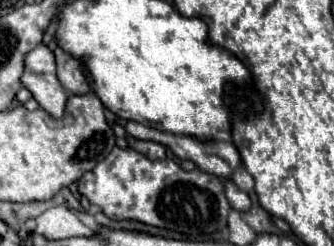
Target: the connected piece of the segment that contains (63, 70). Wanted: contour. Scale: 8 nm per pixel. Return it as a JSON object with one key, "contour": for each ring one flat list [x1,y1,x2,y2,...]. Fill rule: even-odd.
{"contour":[[61,47,55,49,55,57,57,57,57,77,59,77,61,85,69,93,89,93,91,89,85,79,81,61,77,57,69,55,67,51,63,51]]}

